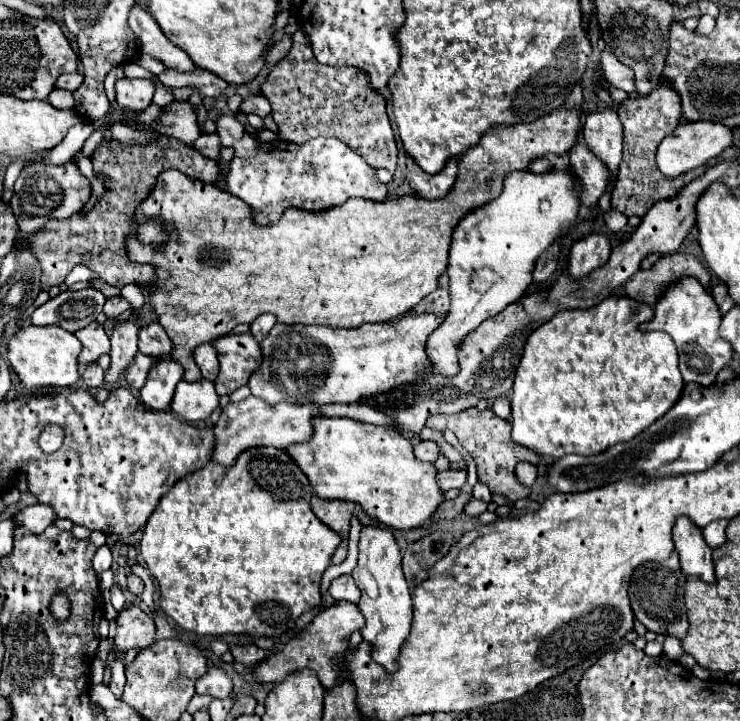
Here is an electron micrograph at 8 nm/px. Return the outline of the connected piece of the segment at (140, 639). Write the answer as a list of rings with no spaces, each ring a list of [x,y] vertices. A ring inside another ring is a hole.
[[[137,605],[125,607],[117,615],[117,635],[115,649],[119,653],[127,653],[129,649],[145,649],[155,641],[155,623],[153,619]]]

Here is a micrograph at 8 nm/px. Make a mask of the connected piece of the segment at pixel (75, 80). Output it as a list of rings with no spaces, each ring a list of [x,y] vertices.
[[[79,73],[61,75],[61,77],[57,79],[57,87],[59,87],[59,89],[67,89],[67,91],[75,91],[81,83],[83,83],[83,77],[81,77]]]

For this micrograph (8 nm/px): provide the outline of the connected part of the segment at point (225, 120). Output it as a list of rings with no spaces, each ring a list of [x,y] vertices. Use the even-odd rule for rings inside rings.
[[[221,115],[217,121],[217,135],[221,139],[221,145],[231,147],[235,143],[235,139],[241,139],[241,135],[245,135],[245,127],[233,117],[233,115]]]

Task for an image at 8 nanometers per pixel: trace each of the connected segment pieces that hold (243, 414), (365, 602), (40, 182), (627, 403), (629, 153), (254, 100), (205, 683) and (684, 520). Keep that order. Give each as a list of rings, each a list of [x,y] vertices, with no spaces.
[[[247,397],[239,403],[229,403],[217,425],[215,425],[215,439],[219,439],[215,447],[215,461],[223,463],[225,467],[231,467],[235,463],[237,455],[245,451],[247,447],[277,447],[277,449],[287,449],[293,443],[305,443],[313,435],[313,419],[323,417],[321,405],[311,401],[307,405],[293,405],[293,403],[279,403],[279,405],[269,405],[267,401],[259,397]]]
[[[365,525],[361,531],[359,539],[359,559],[353,569],[353,579],[359,585],[359,575],[361,571],[369,571],[379,587],[379,595],[373,599],[365,591],[361,595],[361,601],[357,603],[363,617],[365,625],[361,629],[361,635],[365,641],[373,643],[373,659],[383,665],[387,671],[395,669],[395,659],[399,655],[403,637],[409,635],[411,623],[413,623],[413,605],[411,605],[411,595],[409,595],[409,585],[403,577],[401,571],[401,551],[399,545],[389,529],[381,529],[377,525]]]
[[[67,161],[63,165],[45,165],[45,163],[27,163],[13,187],[11,207],[17,215],[17,223],[21,229],[21,237],[31,231],[43,227],[49,219],[65,219],[83,209],[87,199],[91,197],[91,179],[87,179],[75,161]]]
[[[611,295],[589,309],[565,309],[537,327],[525,343],[515,373],[511,395],[513,441],[543,455],[561,459],[569,453],[597,455],[617,443],[631,441],[637,433],[671,409],[685,381],[677,365],[677,347],[669,335],[641,333],[639,325],[649,321],[653,309],[627,295]]]
[[[663,83],[655,93],[645,97],[629,97],[625,103],[619,105],[619,117],[623,119],[623,161],[619,165],[617,183],[613,187],[613,199],[611,207],[625,213],[627,217],[637,215],[643,217],[653,203],[673,197],[681,187],[685,187],[691,179],[695,179],[699,173],[683,173],[675,179],[665,177],[657,163],[655,153],[669,133],[675,131],[675,127],[681,123],[681,97],[669,83]]]
[[[257,95],[257,97],[247,97],[241,103],[241,113],[255,113],[259,117],[267,117],[271,113],[271,103],[267,101],[267,97]]]
[[[211,667],[207,671],[207,675],[203,675],[197,681],[195,689],[197,689],[199,695],[211,695],[211,697],[217,697],[217,699],[225,699],[225,697],[229,697],[229,693],[233,689],[233,683],[223,669]]]
[[[679,517],[673,527],[673,543],[679,553],[681,569],[685,575],[695,575],[707,583],[713,583],[711,547],[705,543],[701,529],[691,523],[689,517]]]

